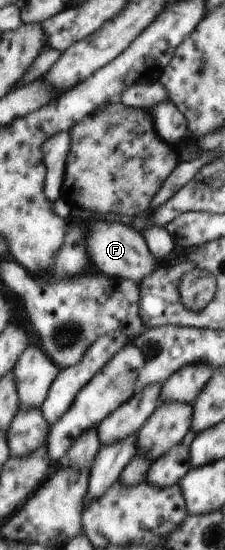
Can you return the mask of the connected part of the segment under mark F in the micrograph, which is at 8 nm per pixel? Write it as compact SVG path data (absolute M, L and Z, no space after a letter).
M97 219L93 221L95 229L91 231L91 261L95 269L105 272L111 277L131 279L140 284L147 275L151 275L157 269L158 259L153 255L150 247L145 243L142 235L132 224L125 225L117 221L106 221Z

